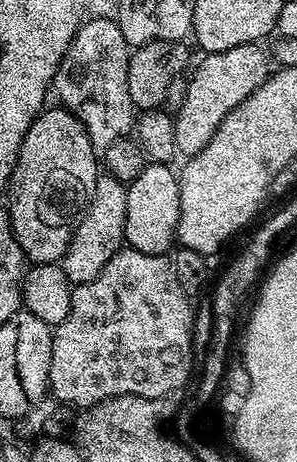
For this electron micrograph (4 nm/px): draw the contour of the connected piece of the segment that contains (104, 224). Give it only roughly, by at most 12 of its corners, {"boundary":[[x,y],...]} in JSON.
{"boundary":[[102,172],[59,264],[76,287],[123,248],[127,185]]}

